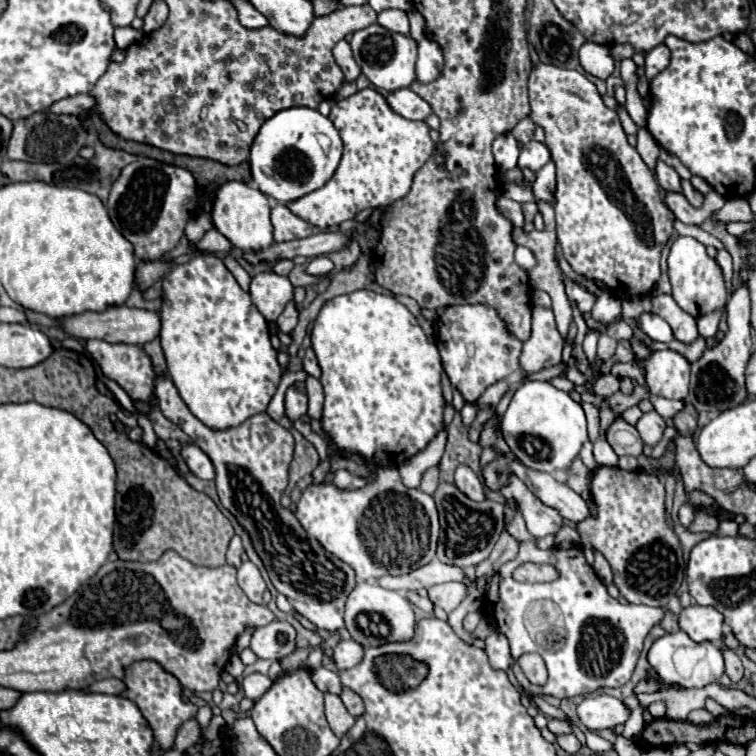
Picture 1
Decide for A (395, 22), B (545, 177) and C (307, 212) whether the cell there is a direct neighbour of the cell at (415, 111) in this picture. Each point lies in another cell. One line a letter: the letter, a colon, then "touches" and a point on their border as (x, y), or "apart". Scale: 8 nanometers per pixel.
A: apart
B: apart
C: touches (400, 113)

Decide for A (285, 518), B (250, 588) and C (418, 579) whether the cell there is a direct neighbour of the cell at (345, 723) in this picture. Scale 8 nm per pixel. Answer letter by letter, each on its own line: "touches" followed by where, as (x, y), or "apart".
A: apart
B: apart
C: apart

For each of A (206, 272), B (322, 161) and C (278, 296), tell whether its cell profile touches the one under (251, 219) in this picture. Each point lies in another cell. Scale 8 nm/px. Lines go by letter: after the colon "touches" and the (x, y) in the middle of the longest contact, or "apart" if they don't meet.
A: apart
B: touches (262, 191)
C: apart

